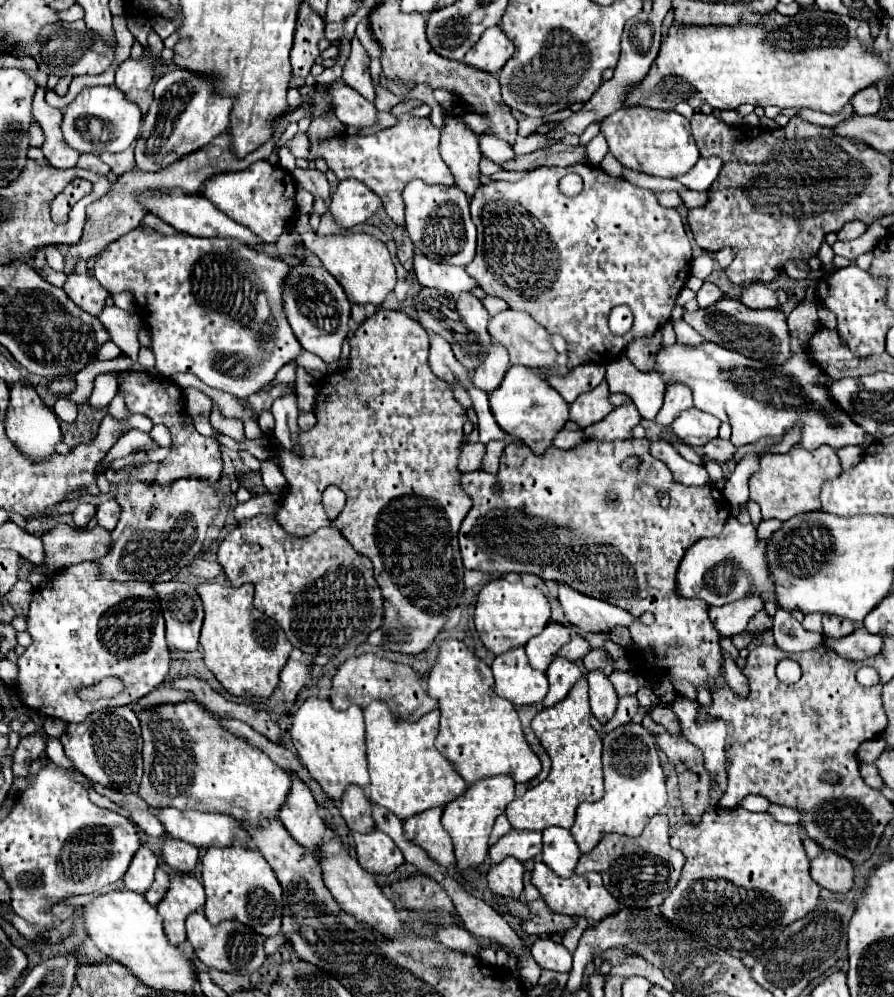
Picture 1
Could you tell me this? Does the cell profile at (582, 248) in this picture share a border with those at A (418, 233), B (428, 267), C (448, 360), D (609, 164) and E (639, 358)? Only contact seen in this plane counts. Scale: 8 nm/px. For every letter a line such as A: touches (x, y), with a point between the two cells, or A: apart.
A: touches (476, 231)
B: touches (470, 275)
C: apart
D: touches (608, 173)
E: touches (640, 336)

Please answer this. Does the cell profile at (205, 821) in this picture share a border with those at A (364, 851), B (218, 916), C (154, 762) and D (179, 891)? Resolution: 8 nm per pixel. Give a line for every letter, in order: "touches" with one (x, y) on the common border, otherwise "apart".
A: apart
B: touches (232, 843)
C: touches (197, 810)
D: apart

